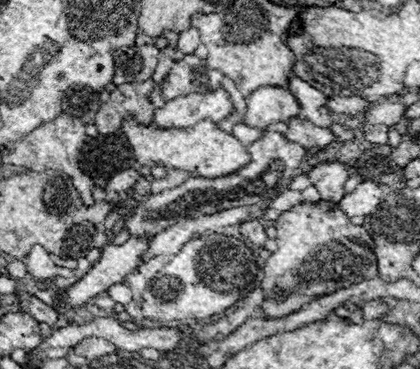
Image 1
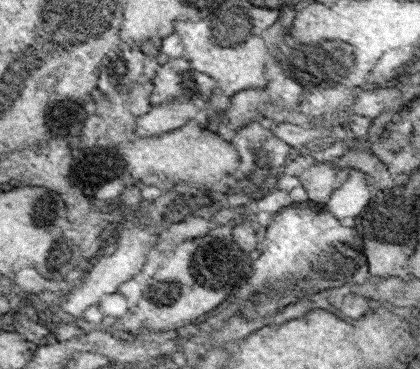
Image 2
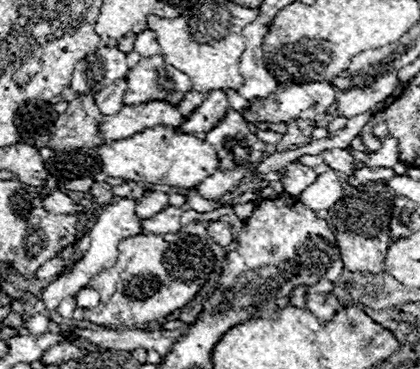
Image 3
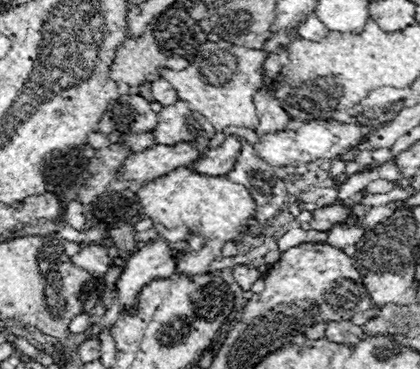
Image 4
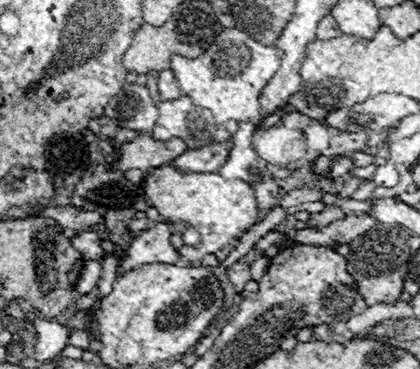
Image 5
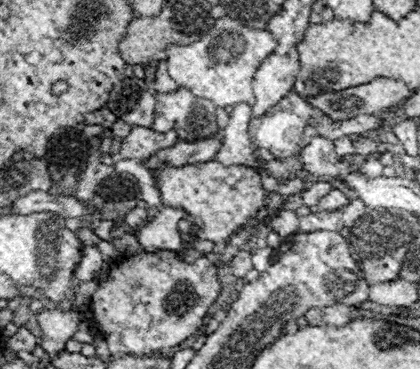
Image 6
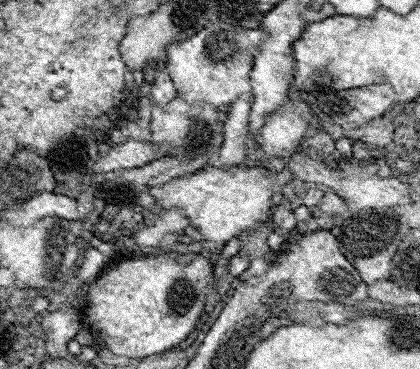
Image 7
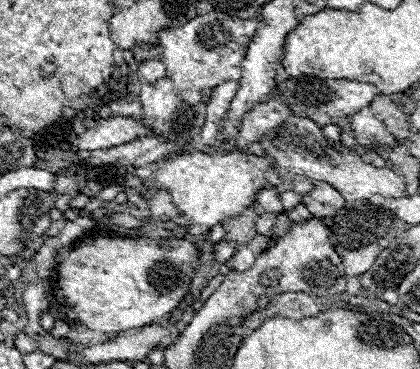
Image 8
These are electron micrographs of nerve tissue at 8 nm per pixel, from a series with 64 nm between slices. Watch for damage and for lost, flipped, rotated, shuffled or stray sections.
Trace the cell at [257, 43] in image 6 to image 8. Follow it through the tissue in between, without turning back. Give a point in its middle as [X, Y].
[207, 53]

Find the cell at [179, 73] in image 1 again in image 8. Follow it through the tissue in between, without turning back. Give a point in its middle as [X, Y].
[174, 115]

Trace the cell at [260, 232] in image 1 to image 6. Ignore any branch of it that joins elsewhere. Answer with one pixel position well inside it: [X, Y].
[241, 264]

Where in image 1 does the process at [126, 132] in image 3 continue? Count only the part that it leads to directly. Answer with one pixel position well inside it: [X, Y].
[184, 113]

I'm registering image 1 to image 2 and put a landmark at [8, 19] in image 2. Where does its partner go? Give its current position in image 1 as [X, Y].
[32, 12]

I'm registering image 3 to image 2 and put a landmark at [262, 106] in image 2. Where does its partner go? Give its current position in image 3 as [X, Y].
[238, 104]

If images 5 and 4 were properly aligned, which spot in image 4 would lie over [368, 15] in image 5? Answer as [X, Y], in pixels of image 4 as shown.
[354, 12]

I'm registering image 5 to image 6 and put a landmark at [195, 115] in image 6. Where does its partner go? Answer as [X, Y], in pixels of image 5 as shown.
[197, 128]

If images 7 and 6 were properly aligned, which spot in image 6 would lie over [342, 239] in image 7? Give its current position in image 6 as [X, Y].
[350, 241]

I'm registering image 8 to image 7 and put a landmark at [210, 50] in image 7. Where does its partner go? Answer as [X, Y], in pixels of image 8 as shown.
[203, 37]

